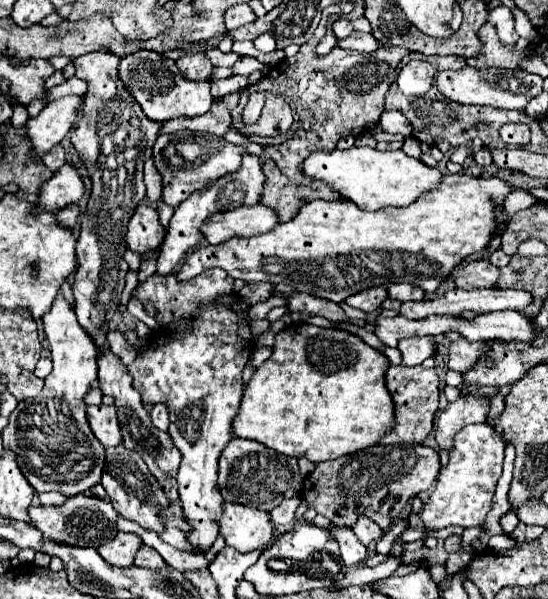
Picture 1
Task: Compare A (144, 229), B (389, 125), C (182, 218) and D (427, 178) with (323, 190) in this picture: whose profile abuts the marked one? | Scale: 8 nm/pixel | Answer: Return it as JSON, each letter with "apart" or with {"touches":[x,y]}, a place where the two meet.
{"A":"apart","B":"apart","C":{"touches":[264,181]},"D":{"touches":[330,186]}}

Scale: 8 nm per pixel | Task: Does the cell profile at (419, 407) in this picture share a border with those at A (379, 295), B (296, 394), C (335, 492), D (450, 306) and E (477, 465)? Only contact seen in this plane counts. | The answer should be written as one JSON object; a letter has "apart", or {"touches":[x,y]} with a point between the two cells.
{"A":"apart","B":{"touches":[394,405]},"C":{"touches":[401,442]},"D":"apart","E":"apart"}

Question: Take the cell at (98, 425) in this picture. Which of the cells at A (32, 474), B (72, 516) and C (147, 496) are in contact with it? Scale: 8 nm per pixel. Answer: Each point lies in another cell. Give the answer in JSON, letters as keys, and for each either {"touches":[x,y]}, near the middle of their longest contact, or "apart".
{"A":{"touches":[92,431]},"B":"apart","C":{"touches":[114,447]}}

